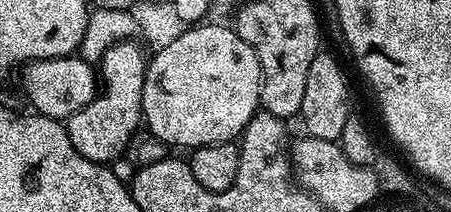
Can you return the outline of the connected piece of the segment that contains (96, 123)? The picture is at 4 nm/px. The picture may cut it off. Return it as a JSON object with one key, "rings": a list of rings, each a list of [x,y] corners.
{"rings":[[[130,39],[111,46],[103,54],[99,63],[99,95],[68,120],[71,146],[75,146],[83,158],[108,165],[124,153],[129,139],[142,127],[141,103],[147,56],[141,53],[140,47],[140,43]]]}

